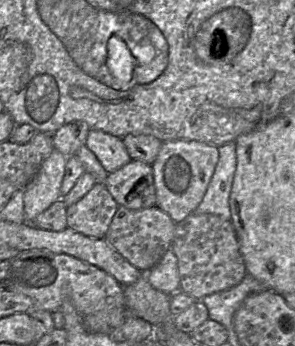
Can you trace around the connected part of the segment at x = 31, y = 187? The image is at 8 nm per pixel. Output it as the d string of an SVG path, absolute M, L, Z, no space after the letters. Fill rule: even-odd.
M54 149L43 161L34 178L21 189L26 223L33 221L61 198L66 162L67 157Z

